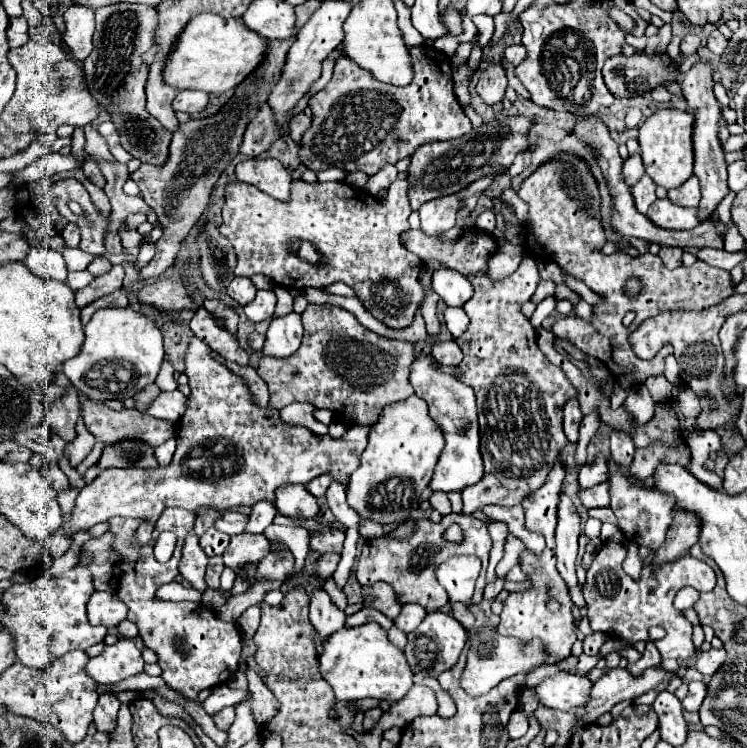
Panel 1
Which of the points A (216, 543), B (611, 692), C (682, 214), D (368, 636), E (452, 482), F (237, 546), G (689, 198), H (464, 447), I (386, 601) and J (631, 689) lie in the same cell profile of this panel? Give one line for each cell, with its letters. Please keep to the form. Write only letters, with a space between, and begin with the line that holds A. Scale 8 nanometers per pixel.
A
B J
C
D
E H
F
G
I

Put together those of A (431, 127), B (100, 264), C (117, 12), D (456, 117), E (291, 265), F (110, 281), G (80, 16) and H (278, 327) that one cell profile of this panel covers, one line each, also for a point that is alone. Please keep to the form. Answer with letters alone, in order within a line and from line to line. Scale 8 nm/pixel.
A D
B
C
E
F
G
H

